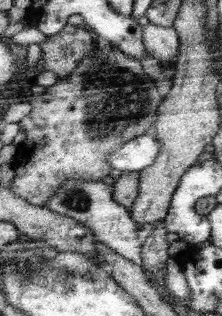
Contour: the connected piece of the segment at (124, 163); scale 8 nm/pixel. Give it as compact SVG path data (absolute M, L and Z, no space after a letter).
M152 134L127 141L109 155L109 162L119 173L142 172L155 163L161 153L161 142Z

